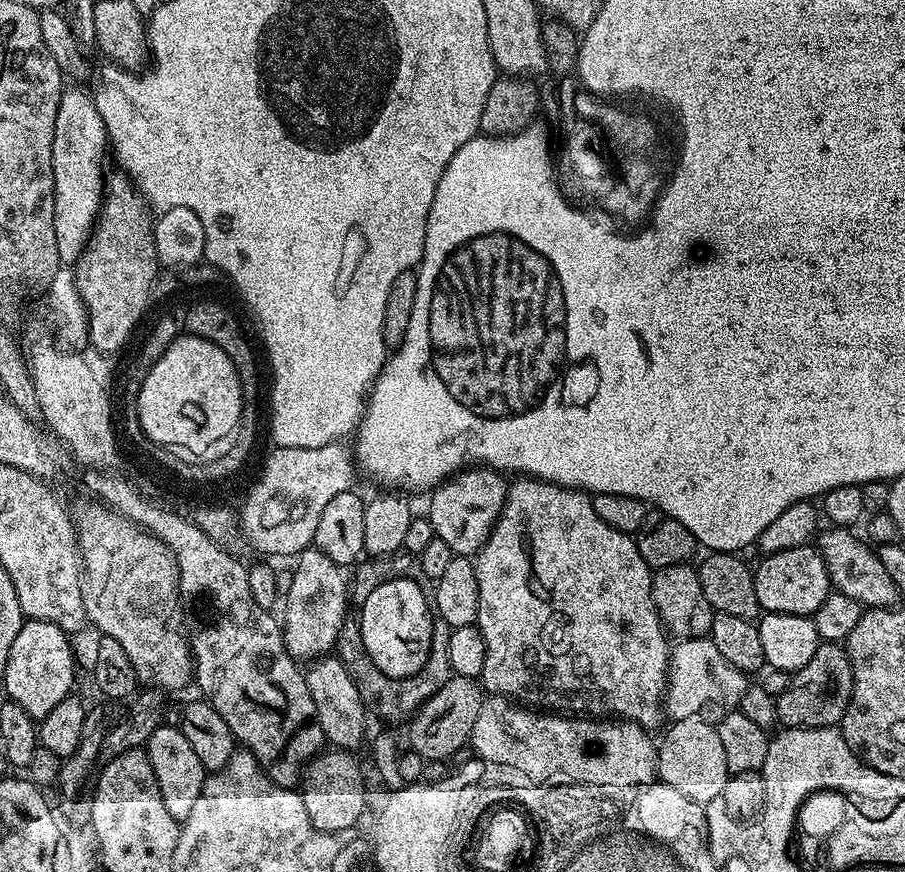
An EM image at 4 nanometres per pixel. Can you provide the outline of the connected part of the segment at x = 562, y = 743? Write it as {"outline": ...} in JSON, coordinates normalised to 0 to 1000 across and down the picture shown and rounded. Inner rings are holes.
{"outline":[[[540,797],[533,814],[528,814],[519,858],[536,877],[577,883],[589,890],[609,889],[614,899],[628,896],[662,900],[669,906],[702,905],[726,893],[726,854],[716,844],[713,836],[697,828],[602,819],[555,798]]]}

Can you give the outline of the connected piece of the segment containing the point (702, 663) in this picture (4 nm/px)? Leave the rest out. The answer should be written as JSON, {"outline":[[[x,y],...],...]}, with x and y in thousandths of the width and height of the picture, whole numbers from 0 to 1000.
{"outline":[[[786,732],[751,734],[741,744],[738,763],[738,782],[734,795],[734,814],[744,827],[764,821],[776,821],[779,826],[794,828],[800,821],[814,815],[818,811],[818,797],[825,794],[829,784],[823,772],[818,771],[793,750]]]}

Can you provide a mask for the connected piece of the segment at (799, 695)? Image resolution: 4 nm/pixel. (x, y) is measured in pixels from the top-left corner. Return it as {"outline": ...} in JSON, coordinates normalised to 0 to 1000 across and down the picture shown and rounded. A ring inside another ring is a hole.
{"outline":[[[924,736],[907,737],[891,764],[875,772],[873,787],[857,799],[857,825],[866,835],[923,835],[937,817],[944,791],[944,768],[936,742]]]}

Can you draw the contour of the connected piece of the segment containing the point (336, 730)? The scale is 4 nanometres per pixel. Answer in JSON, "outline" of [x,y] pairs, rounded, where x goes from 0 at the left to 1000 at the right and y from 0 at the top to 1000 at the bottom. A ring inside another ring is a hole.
{"outline":[[[359,750],[344,758],[336,771],[336,781],[343,791],[343,800],[347,800],[349,827],[356,833],[359,850],[371,860],[393,860],[393,857],[402,849],[404,813],[403,807],[398,803],[394,788],[388,781],[387,773],[383,772],[382,764],[379,763],[375,752],[371,750]]]}

